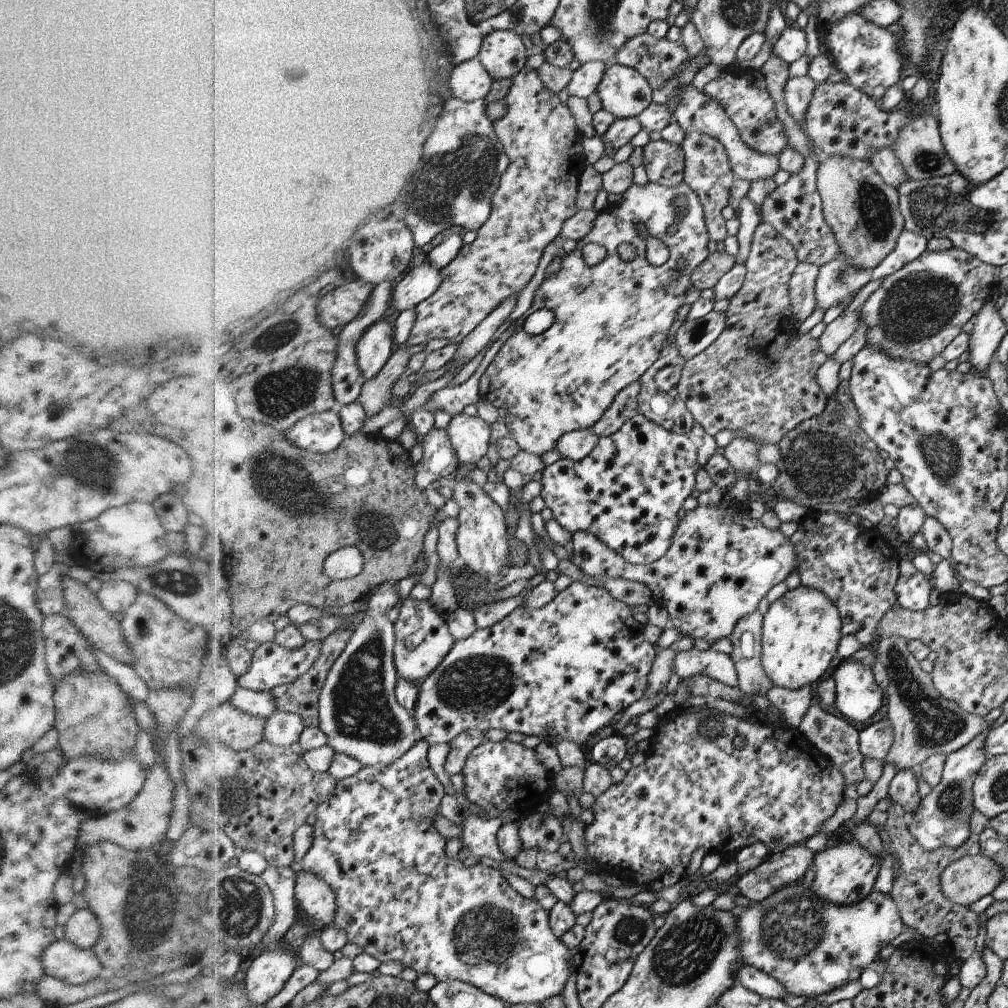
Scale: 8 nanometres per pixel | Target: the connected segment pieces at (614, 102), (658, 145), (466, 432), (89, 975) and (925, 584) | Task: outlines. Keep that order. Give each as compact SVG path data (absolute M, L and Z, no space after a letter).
M609 64L596 92L602 108L615 119L637 117L652 104L653 87L635 68Z
M666 140L650 141L643 148L649 182L676 187L685 180L684 148Z
M460 413L454 417L448 429L452 442L458 450L459 464L477 466L488 452L491 426L478 414L468 416Z
M66 939L52 942L40 962L46 975L66 984L86 984L98 978L103 967L92 950L79 949Z
M900 559L900 580L896 584L897 604L899 607L922 611L930 606L932 583L910 560Z

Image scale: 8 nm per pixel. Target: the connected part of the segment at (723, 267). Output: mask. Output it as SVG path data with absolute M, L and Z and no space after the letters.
M726 252L710 253L701 265L694 269L693 283L698 290L714 288L718 280L734 266L736 258Z

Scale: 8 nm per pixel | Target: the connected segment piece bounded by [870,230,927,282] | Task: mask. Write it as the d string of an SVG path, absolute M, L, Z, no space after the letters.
M904 230L897 242L897 248L876 269L872 270L872 280L870 282L894 274L894 272L906 266L908 262L917 260L918 256L926 250L927 238L917 232Z

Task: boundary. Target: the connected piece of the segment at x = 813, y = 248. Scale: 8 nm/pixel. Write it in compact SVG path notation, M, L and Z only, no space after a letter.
M812 145L810 156L805 158L802 170L791 176L788 182L777 186L777 189L766 198L759 212L761 222L768 222L784 238L789 239L797 249L797 256L801 262L810 262L816 266L825 265L840 256L841 245L837 235L833 233L832 227L824 215L824 200L817 189L817 173L820 171L822 155L817 147Z

